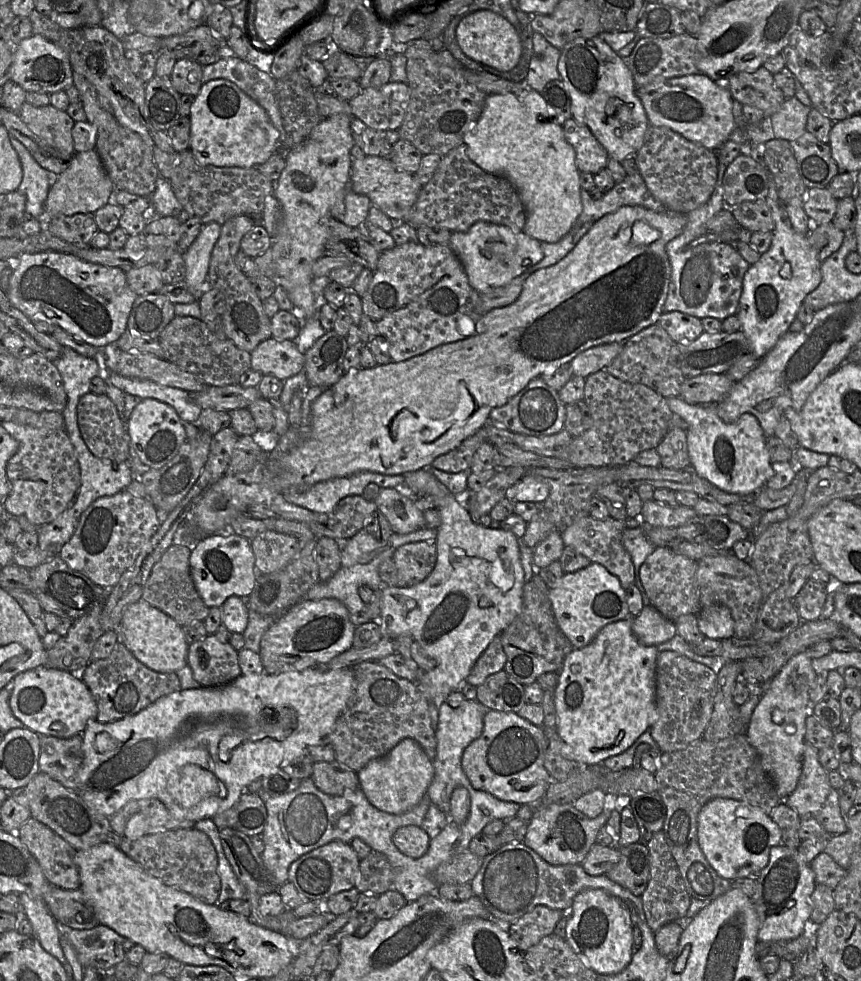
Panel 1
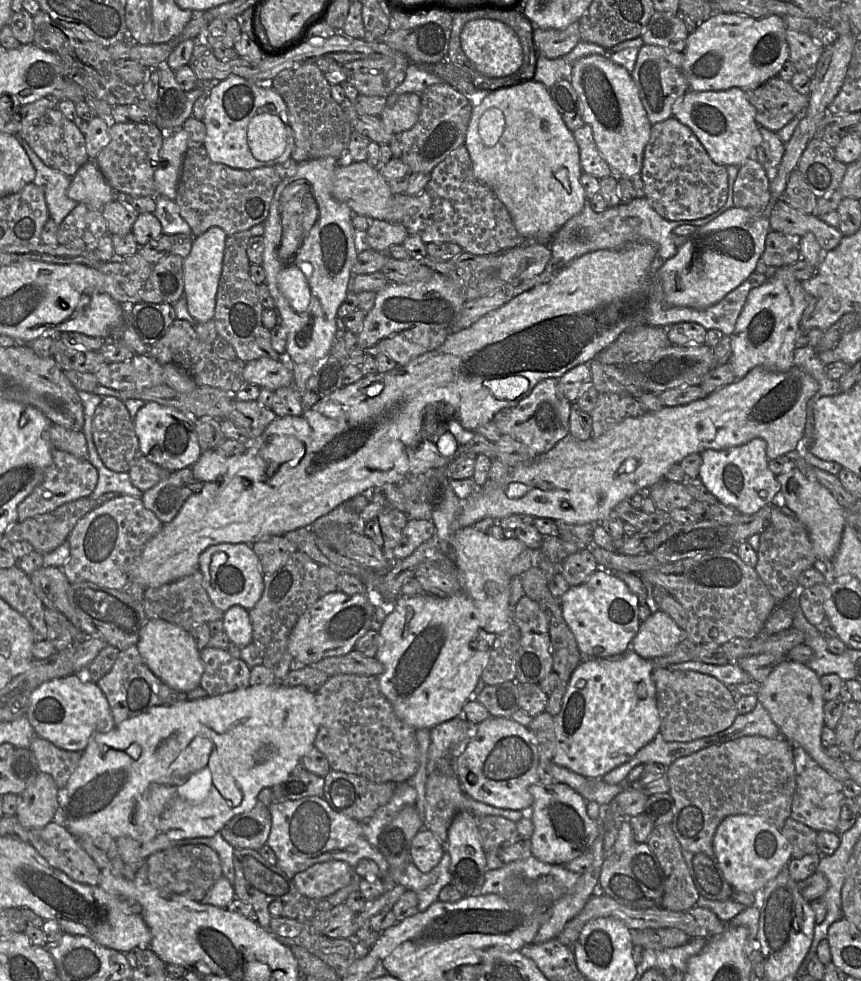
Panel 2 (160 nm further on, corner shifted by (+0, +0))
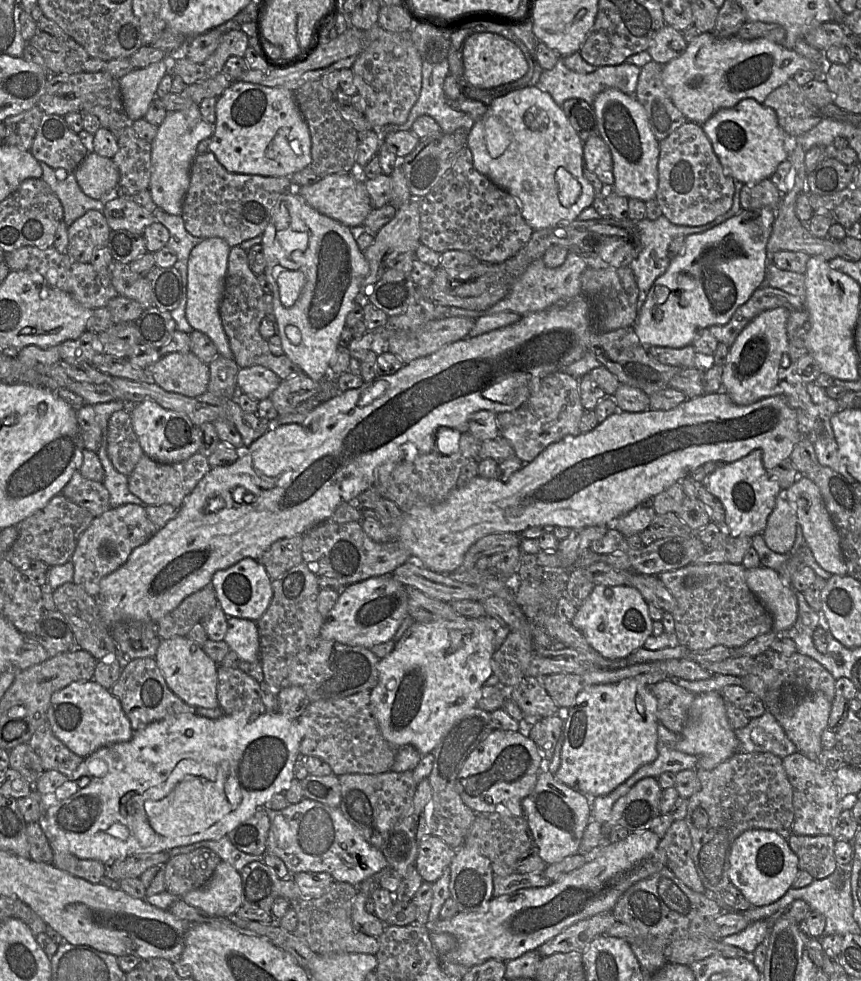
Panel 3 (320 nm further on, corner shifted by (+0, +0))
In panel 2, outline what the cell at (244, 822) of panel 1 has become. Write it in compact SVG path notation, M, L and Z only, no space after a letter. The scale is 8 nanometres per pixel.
M258 800L248 812L234 816L222 829L223 838L237 848L259 850L269 837L272 818L268 806Z

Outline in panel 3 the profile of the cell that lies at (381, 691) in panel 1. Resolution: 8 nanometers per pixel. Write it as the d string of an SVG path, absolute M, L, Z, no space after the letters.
M371 692L310 703L299 717L300 756L316 756L330 765L333 774L382 774L391 770L397 748L382 735L371 704Z

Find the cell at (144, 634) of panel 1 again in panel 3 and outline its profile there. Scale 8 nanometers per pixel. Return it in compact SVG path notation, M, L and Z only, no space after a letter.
M188 637L162 640L154 657L168 687L188 705L203 708L217 708L218 666L195 642Z

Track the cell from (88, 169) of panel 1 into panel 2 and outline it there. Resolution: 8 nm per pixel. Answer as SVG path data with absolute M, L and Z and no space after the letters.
M89 160L71 178L67 194L69 198L75 200L78 204L86 204L97 210L102 210L107 203L116 199L116 192L105 180L95 160Z

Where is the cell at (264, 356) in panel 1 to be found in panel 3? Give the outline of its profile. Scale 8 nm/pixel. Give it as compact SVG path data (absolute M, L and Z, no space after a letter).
M259 365L240 368L237 374L238 392L258 401L268 398L280 382L273 371Z

